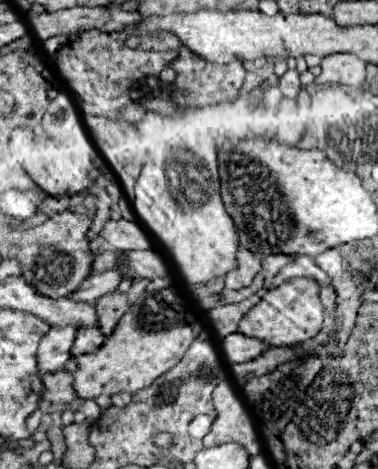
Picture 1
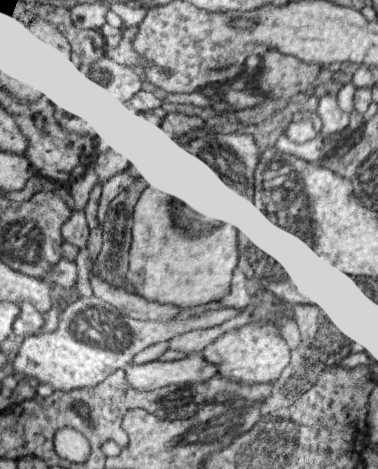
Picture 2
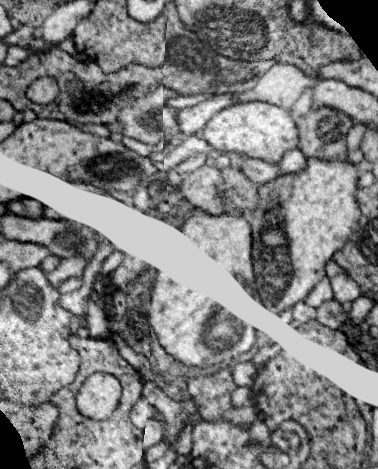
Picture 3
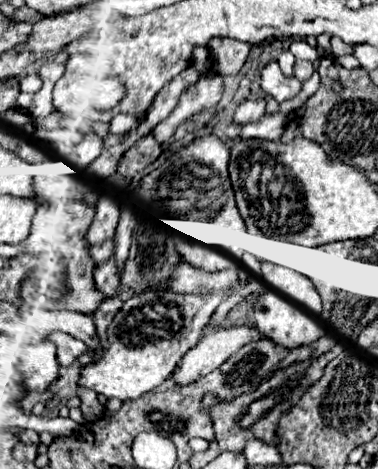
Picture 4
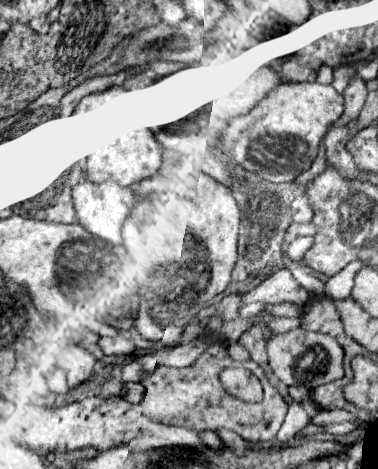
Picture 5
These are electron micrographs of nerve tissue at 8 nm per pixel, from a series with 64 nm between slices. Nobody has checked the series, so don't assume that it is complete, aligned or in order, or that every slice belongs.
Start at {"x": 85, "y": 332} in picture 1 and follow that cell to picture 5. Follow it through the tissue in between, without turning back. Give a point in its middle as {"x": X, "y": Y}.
{"x": 370, "y": 154}

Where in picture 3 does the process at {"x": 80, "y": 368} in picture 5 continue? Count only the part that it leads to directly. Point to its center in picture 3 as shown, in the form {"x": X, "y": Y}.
{"x": 345, "y": 288}

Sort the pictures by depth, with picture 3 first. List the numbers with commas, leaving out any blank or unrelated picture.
3, 1, 2, 4, 5

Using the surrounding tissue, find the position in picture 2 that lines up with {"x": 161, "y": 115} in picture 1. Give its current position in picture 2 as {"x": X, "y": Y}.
{"x": 228, "y": 95}

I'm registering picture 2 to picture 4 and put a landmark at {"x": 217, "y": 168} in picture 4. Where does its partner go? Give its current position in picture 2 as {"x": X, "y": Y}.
{"x": 248, "y": 171}

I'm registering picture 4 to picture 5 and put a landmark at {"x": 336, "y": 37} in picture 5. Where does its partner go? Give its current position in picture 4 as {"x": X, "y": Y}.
{"x": 117, "y": 444}

